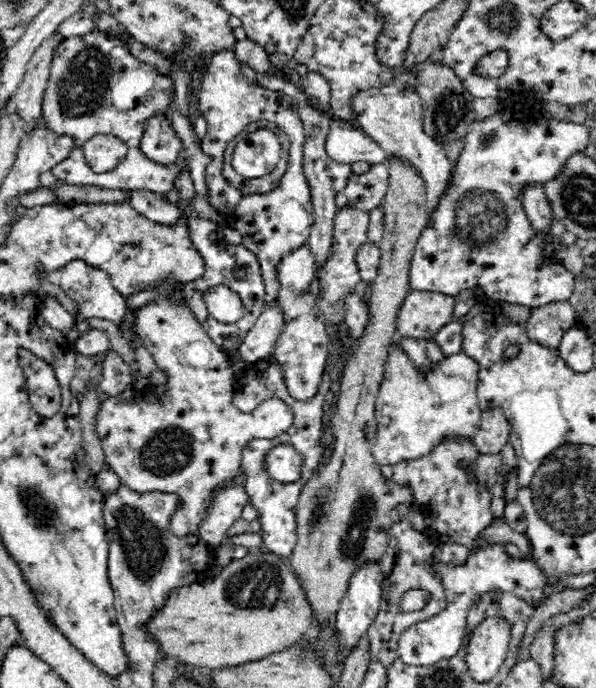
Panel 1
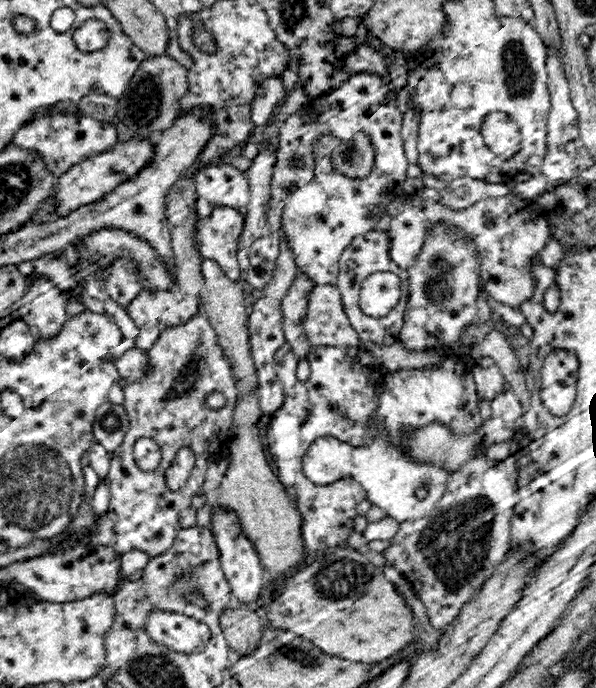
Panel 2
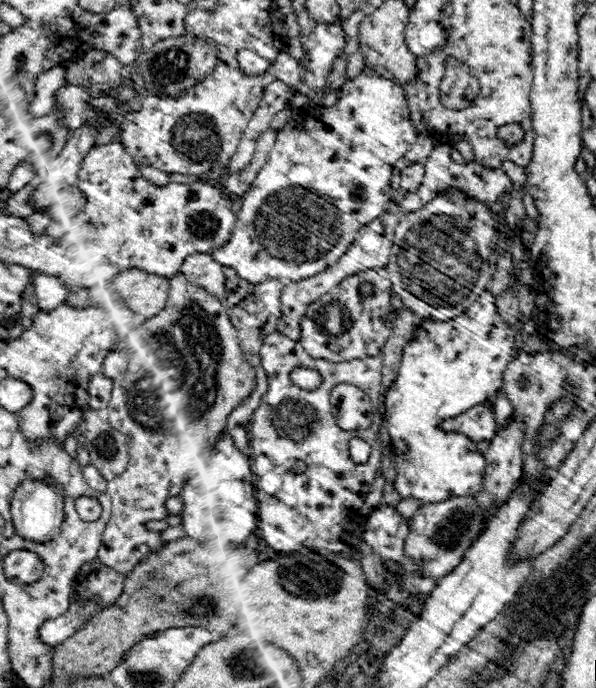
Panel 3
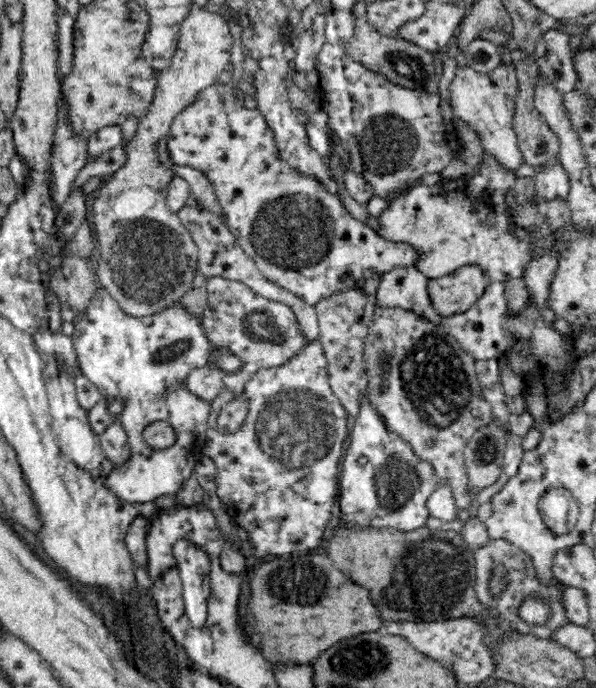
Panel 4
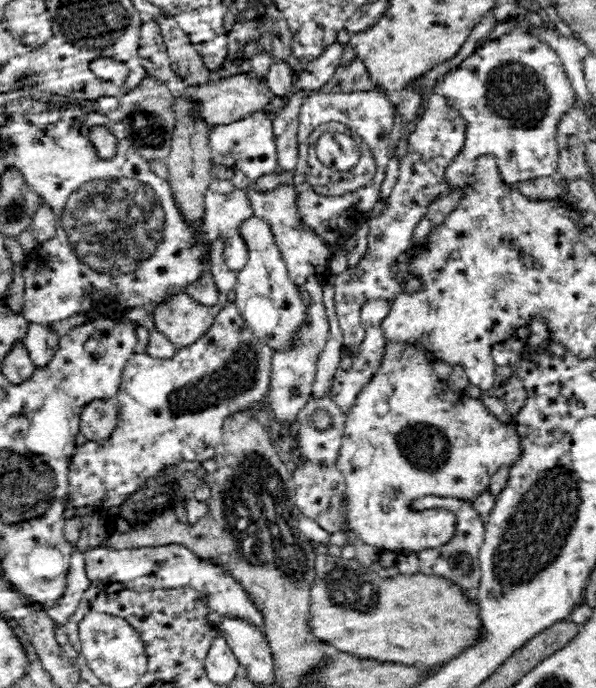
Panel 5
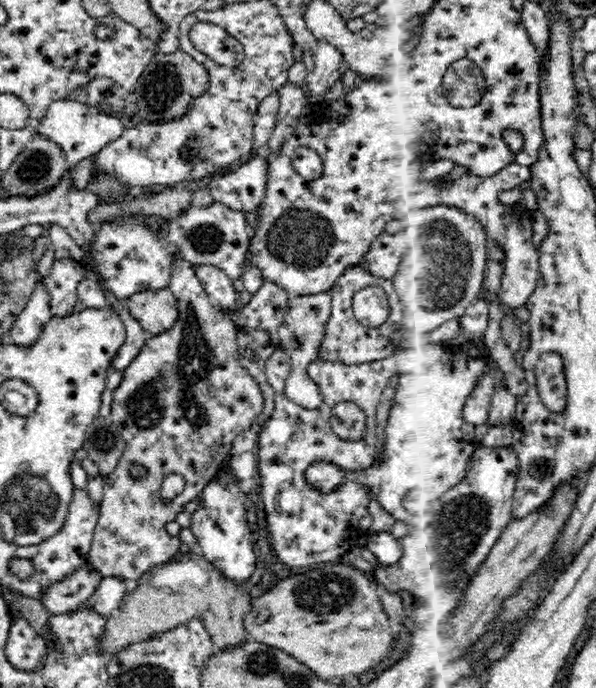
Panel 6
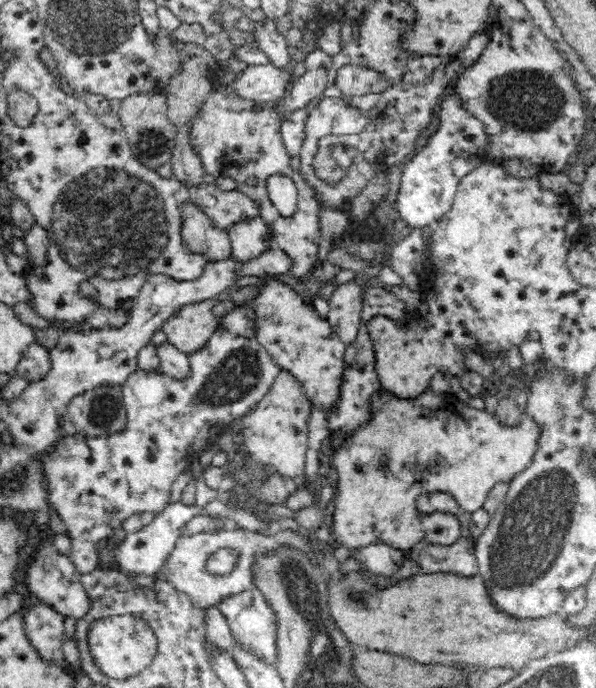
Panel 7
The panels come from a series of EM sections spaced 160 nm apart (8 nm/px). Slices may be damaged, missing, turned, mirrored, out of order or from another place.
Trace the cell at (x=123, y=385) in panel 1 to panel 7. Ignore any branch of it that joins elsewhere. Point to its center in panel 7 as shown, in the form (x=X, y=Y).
(x=497, y=269)

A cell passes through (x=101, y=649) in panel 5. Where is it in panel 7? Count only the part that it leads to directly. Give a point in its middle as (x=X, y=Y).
(x=121, y=649)

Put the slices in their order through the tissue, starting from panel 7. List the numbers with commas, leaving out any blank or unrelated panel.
7, 5, 1, 2, 6, 3, 4

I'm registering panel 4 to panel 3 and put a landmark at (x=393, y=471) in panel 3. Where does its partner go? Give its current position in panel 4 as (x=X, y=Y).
(x=199, y=477)

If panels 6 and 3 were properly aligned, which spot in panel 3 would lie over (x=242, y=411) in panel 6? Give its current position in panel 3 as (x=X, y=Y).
(x=238, y=397)

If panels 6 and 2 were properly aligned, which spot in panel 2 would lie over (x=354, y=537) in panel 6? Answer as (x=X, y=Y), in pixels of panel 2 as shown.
(x=361, y=523)

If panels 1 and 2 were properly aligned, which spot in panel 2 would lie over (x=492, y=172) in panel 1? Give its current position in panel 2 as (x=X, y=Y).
(x=95, y=178)

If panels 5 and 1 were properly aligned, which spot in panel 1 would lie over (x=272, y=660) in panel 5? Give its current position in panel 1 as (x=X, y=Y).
(x=323, y=660)

